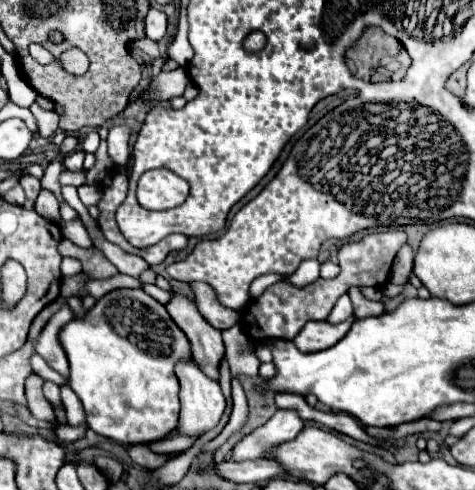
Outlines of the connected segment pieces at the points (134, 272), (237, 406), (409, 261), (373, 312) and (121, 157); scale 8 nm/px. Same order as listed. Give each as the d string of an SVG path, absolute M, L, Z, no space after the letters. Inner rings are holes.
M83 210L79 216L81 216L81 222L85 224L85 228L87 228L87 232L89 232L93 244L107 256L107 260L109 260L119 272L125 272L125 274L131 274L131 276L137 278L137 276L141 274L141 270L145 270L145 268L149 266L143 258L131 256L131 254L123 252L121 248L117 248L115 244L111 244L111 242L103 236L99 224L89 216L87 210Z
M233 376L231 378L231 388L233 388L233 414L231 414L231 420L229 420L229 424L223 428L223 432L213 440L213 442L209 442L209 450L217 450L233 432L237 432L243 424L245 424L245 420L247 420L247 398L245 398L245 394L243 394L243 386L241 386L241 382L239 382L239 378L237 376Z
M405 244L397 252L397 256L395 256L389 282L393 282L393 284L407 284L407 276L411 274L411 270L413 270L413 250L411 250L409 244Z
M353 286L349 290L349 296L351 296L351 302L353 302L353 314L357 318L369 318L369 316L379 316L385 312L383 304L381 302L371 302L367 300L363 294L361 294L361 288L359 286Z
M113 126L109 130L107 136L107 144L109 144L109 158L113 160L113 164L127 164L129 160L129 136L131 130L127 126Z

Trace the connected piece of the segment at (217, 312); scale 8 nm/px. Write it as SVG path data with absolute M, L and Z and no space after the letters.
M189 282L191 290L193 290L193 300L197 304L199 314L217 330L227 330L231 326L237 324L237 312L231 308L223 308L215 294L213 288L209 288L209 284L205 282Z

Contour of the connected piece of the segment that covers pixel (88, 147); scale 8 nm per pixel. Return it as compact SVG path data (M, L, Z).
M93 130L93 132L89 132L89 134L81 140L81 150L83 150L83 152L89 152L89 154L95 154L97 148L99 148L99 134L97 134L97 130Z

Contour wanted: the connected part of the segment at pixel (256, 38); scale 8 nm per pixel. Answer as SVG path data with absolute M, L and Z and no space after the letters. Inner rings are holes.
M255 31L245 38L245 50L247 52L259 52L266 44L266 37L262 32Z

